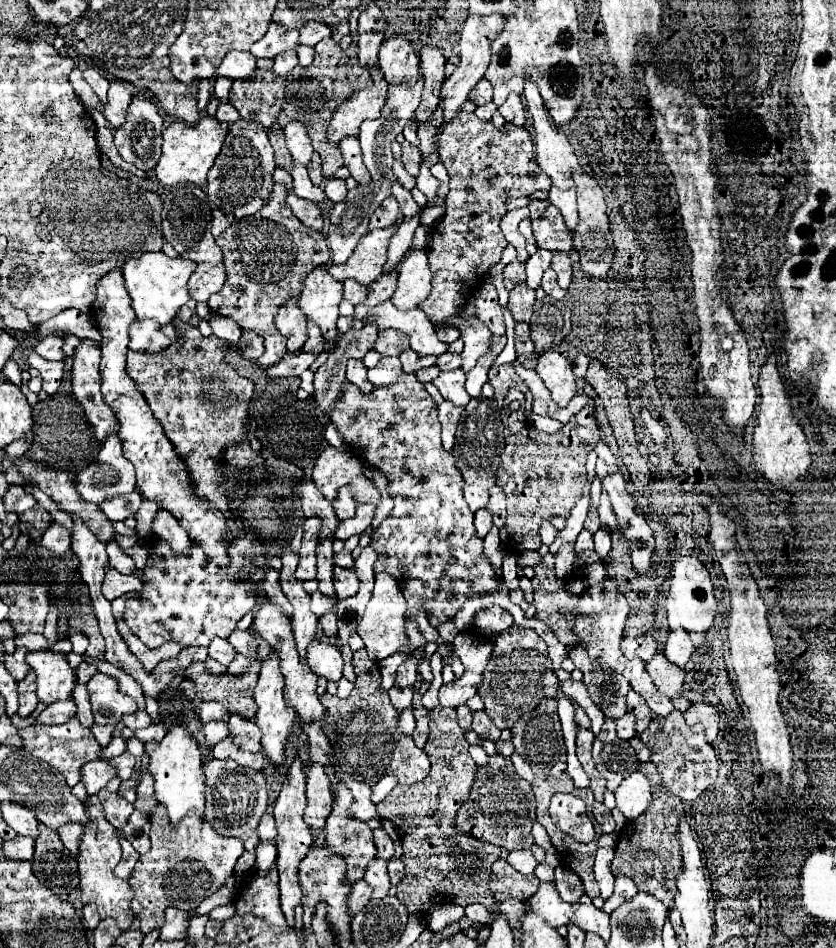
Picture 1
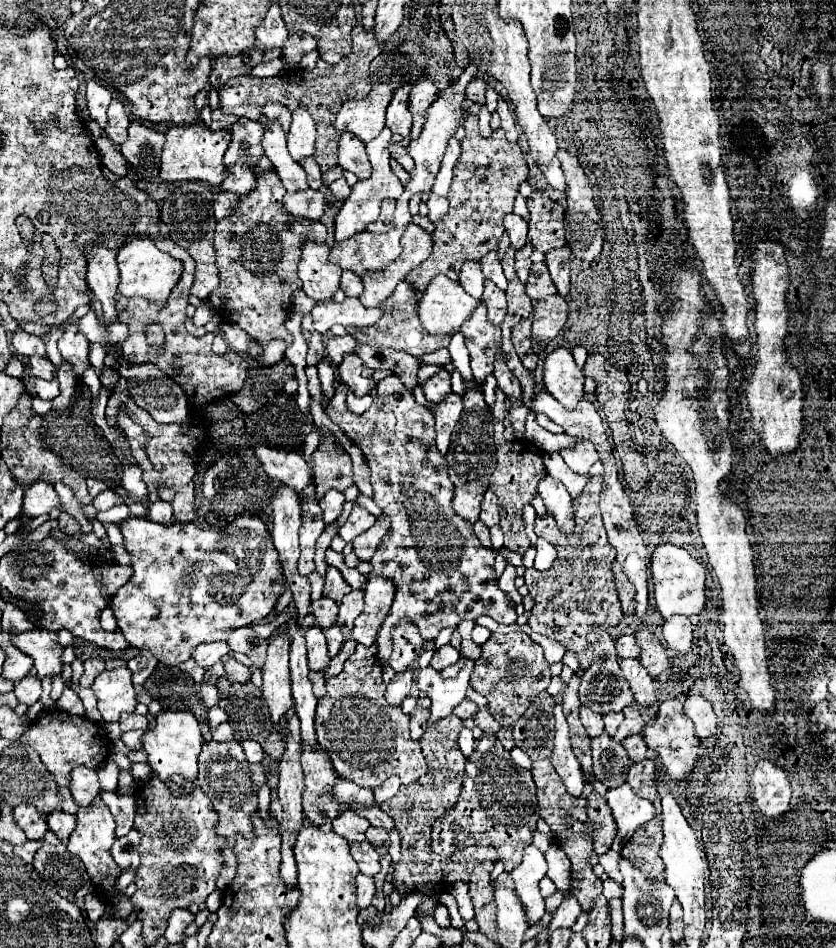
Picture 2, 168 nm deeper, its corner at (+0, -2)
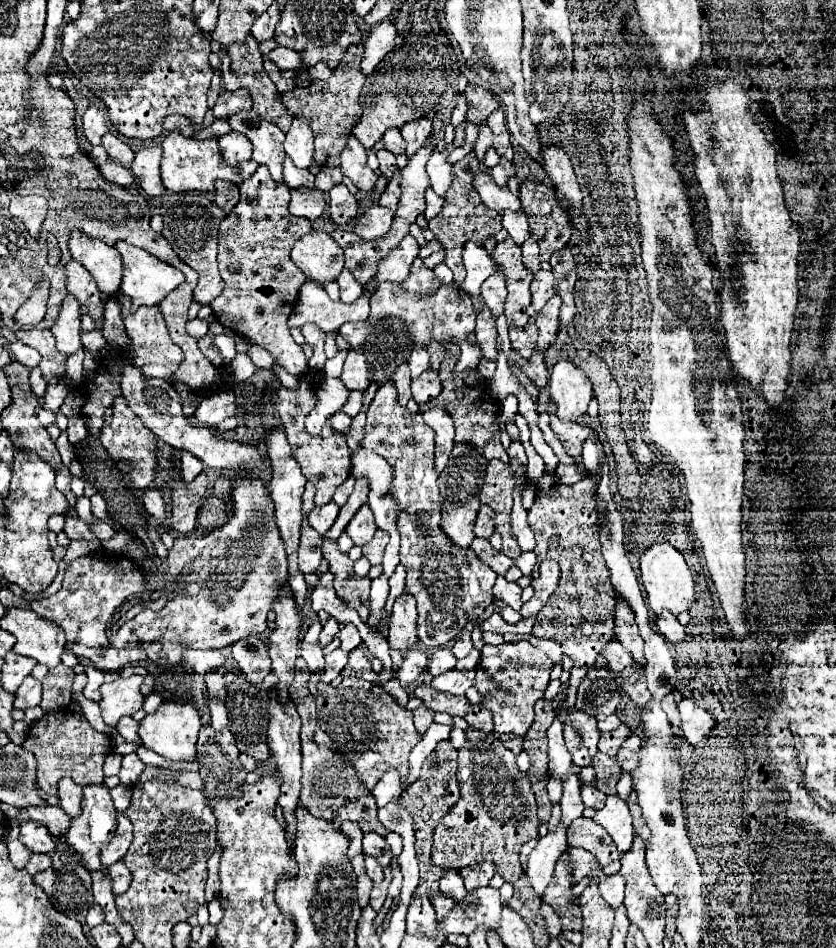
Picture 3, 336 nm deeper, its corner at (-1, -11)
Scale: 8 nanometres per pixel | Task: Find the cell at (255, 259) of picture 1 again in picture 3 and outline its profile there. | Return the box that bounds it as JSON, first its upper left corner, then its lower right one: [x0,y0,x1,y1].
[211,165,311,375]

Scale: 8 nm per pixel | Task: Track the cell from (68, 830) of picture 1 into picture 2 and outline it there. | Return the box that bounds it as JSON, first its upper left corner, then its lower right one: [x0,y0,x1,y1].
[48,812,76,842]

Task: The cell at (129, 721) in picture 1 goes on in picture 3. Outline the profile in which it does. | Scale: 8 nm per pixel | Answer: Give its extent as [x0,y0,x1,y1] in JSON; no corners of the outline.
[117,717,139,741]

